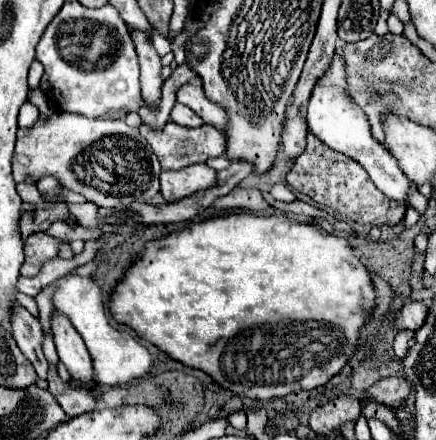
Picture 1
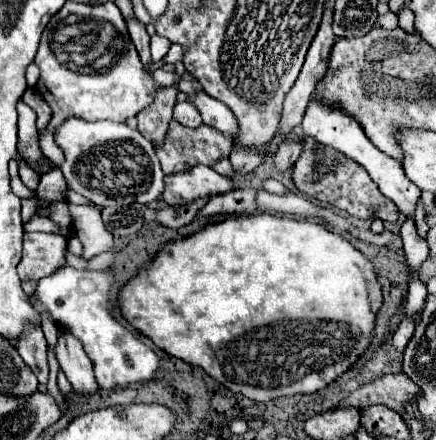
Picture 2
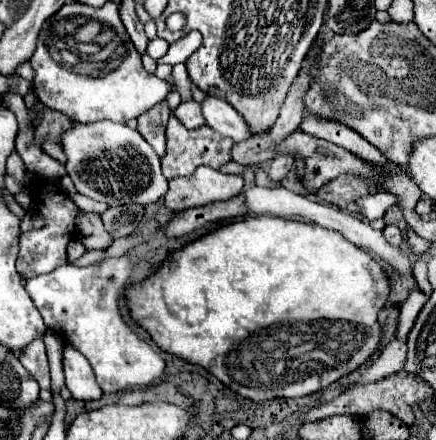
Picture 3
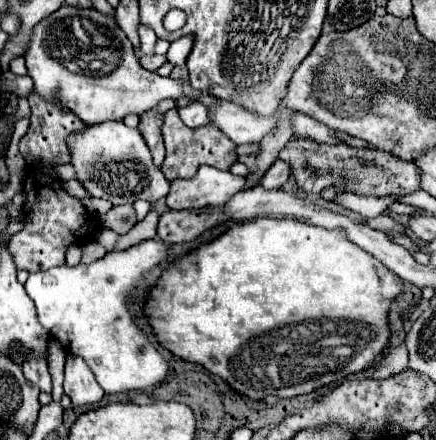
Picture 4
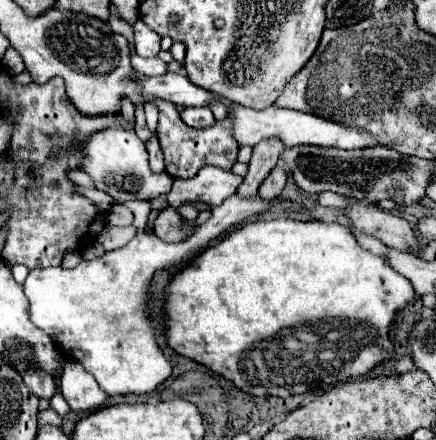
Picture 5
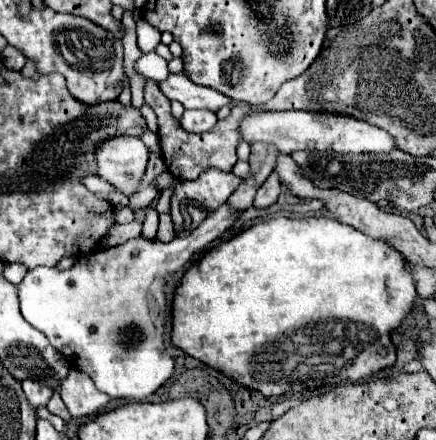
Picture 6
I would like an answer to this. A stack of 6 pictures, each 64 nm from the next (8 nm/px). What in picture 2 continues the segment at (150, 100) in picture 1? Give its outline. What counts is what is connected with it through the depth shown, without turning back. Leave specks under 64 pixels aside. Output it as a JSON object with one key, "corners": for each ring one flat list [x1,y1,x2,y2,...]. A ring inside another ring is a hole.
{"corners":[[128,20,128,32,130,32,130,38,132,38,132,42,134,42,134,46,136,46,138,54,140,54,140,60,142,60,142,64,144,64,144,72,150,74,150,72,148,72,148,66,150,66,154,60,152,60,152,56,150,56,150,36,148,36,144,24,140,24,140,22,136,22,136,20]]}

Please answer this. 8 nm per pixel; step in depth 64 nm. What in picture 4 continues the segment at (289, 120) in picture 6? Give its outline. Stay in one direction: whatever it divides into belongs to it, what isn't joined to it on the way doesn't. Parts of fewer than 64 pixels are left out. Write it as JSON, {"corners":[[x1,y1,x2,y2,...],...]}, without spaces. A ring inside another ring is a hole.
{"corners":[[218,100,214,106,208,106,208,118,210,124,222,130,234,144,256,144,276,126,280,112,262,118,232,102],[294,114,294,138,296,136,304,136,304,138,312,138,312,140,316,140,316,142,332,142,332,144,338,144,340,140,336,140,334,136,332,136,332,130,328,128,328,126,324,126,324,124,320,124,318,120,314,122,314,120,310,120,308,116,304,116,304,114]]}

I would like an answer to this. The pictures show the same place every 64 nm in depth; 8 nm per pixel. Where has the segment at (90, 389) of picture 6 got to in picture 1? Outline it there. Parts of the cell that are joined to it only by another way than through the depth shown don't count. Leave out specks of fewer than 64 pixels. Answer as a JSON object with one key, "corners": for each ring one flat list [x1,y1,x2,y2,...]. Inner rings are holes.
{"corners":[[58,310,52,312,52,336,58,356,66,364,72,380,80,384,92,382,92,362,84,340,72,326,70,318]]}

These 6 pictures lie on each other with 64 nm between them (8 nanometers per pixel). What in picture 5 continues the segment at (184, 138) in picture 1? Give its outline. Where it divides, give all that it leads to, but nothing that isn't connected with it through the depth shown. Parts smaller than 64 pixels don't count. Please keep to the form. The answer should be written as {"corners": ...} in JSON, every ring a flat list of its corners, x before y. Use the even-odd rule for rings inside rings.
{"corners":[[154,100,154,104,160,106,160,120,158,120,158,128,156,134,160,138,160,146,164,152,164,160,166,160,166,174,172,178,192,178,198,174,198,170,206,164,230,170,232,164,236,162,236,154,238,154,238,144,232,138,230,126,232,120,218,120,216,124,202,128,202,130,192,130,190,126,186,126,180,118,180,112,176,110,176,104,168,104,164,100]]}

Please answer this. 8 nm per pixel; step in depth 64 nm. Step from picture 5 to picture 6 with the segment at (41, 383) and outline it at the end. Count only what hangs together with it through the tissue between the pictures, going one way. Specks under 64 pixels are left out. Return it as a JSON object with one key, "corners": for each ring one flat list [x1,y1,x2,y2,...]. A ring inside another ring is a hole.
{"corners":[[24,380,24,382,22,382,22,388,24,388,30,404,36,406,36,408,38,408,38,406,46,406,48,400,52,398,52,392,54,392,52,388,48,388,46,384,40,384,40,382,36,382,36,380]]}

